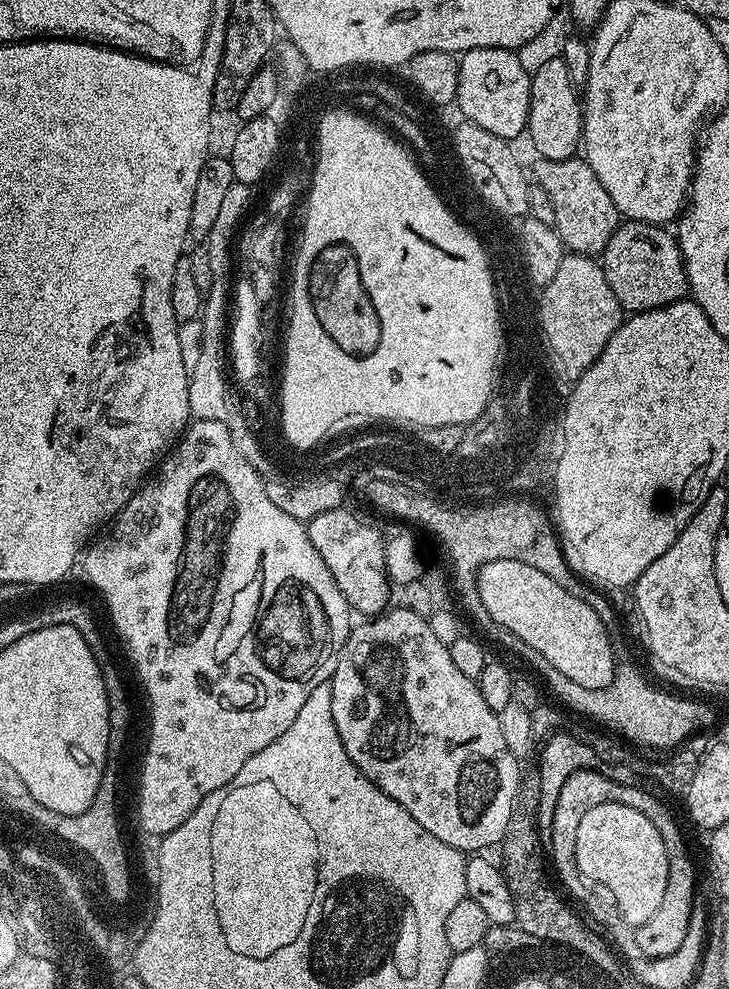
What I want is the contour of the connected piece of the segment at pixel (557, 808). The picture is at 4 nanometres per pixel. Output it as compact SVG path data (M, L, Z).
M583 768L570 774L570 778L562 782L562 790L558 790L558 798L554 802L552 823L546 829L546 852L550 857L551 867L564 870L569 868L570 862L574 859L578 822L582 822L582 814L586 814L586 810L594 810L594 806L599 804L628 804L634 810L638 810L638 814L646 814L646 818L654 822L654 830L662 834L662 842L666 846L668 873L658 908L654 910L654 914L650 914L646 923L637 924L634 928L634 948L645 961L666 958L666 954L674 954L674 950L682 946L682 938L686 938L686 930L690 926L690 914L694 907L692 899L696 896L696 868L688 857L688 848L680 837L680 828L676 825L675 818L664 809L662 801L660 796L651 796L647 787L640 784L626 786L622 782L614 782L614 778L602 774L595 768Z

